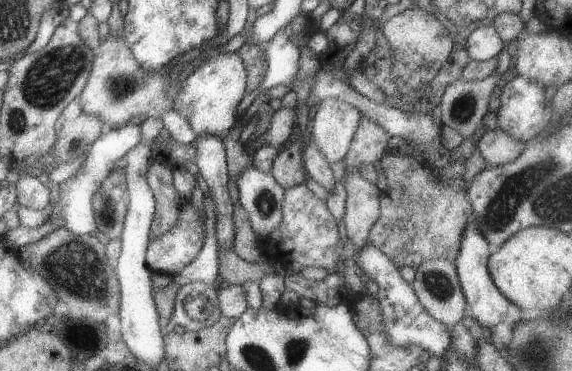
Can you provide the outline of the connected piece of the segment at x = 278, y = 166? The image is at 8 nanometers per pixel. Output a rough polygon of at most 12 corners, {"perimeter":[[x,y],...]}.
{"perimeter":[[293,139],[269,171],[284,190],[307,177],[303,145]]}

